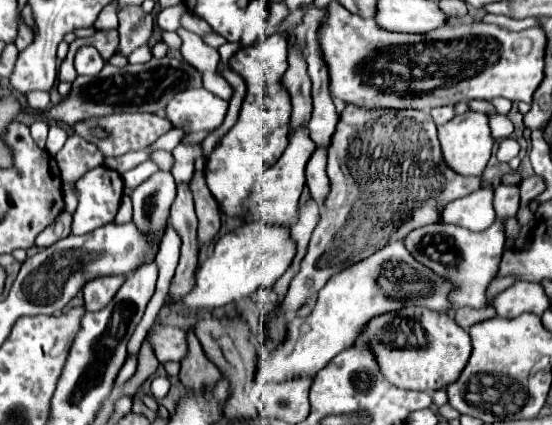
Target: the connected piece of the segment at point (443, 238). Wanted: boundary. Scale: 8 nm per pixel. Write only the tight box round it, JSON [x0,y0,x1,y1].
[404,185,519,311]

